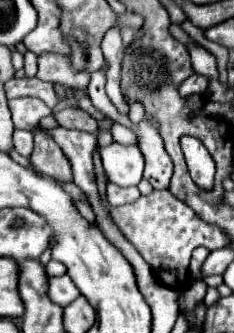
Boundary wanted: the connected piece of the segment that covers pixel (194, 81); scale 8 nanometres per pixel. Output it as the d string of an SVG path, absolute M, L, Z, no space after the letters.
M192 75L180 85L182 95L192 95L192 93L206 93L208 91L208 77L204 75Z

